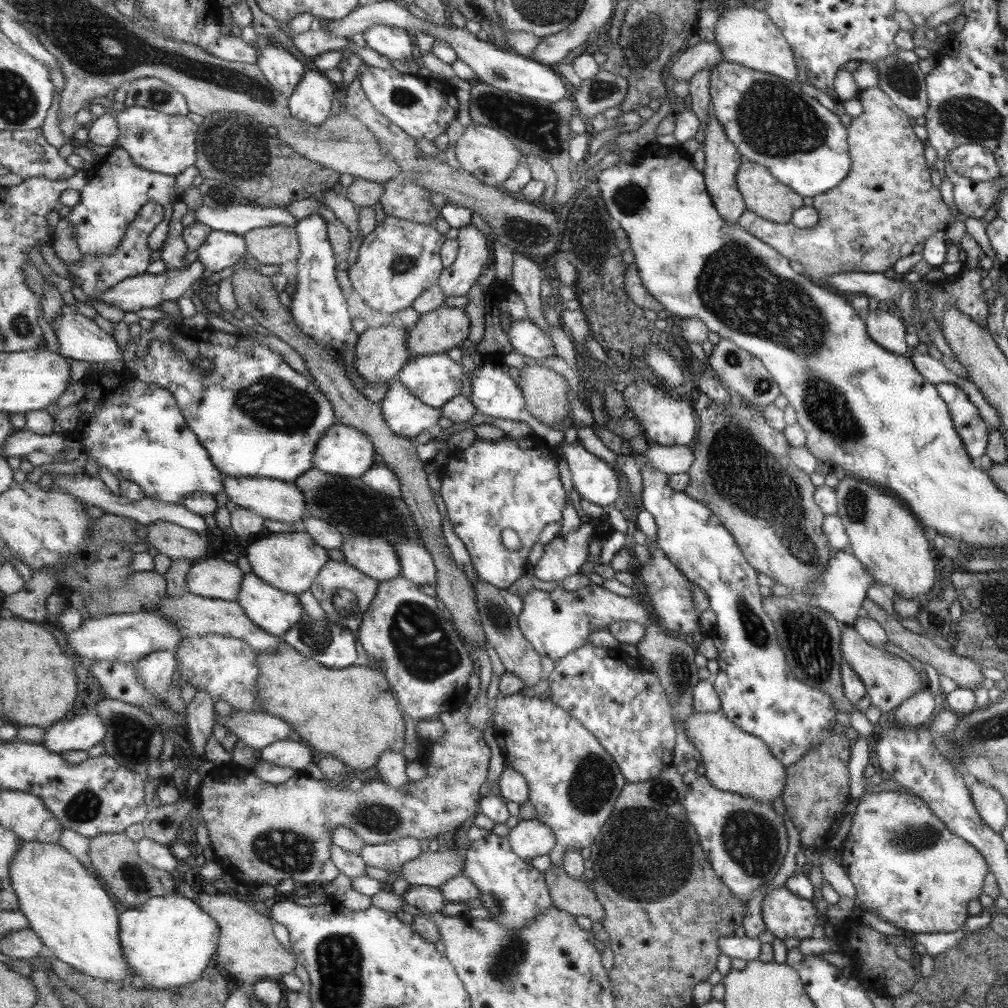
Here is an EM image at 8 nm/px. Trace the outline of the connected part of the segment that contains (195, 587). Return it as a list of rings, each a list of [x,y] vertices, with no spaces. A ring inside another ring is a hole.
[[[217,558],[193,561],[187,582],[190,593],[205,598],[236,601],[244,574],[235,563]]]

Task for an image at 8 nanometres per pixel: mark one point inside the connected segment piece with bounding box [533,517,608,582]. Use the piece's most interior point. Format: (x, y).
(562, 556)

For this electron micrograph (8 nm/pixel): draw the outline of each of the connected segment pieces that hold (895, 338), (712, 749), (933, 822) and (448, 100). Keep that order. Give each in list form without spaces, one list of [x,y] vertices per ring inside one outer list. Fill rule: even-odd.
[[[876,309],[865,316],[865,325],[868,335],[881,345],[881,348],[897,355],[904,355],[907,352],[907,344],[903,342],[905,324],[901,318]]]
[[[693,710],[685,722],[685,737],[699,752],[702,771],[713,788],[771,805],[784,791],[786,769],[759,737],[745,733],[722,713]]]
[[[877,792],[874,794],[863,794],[859,798],[857,806],[855,806],[855,814],[852,817],[851,825],[849,827],[848,835],[842,842],[841,847],[836,849],[840,852],[840,865],[845,869],[849,880],[853,883],[855,891],[855,900],[862,908],[867,908],[867,911],[873,912],[881,919],[896,926],[897,929],[908,930],[914,933],[933,933],[933,932],[955,932],[961,929],[965,918],[967,918],[967,902],[975,900],[982,892],[983,878],[987,874],[987,865],[985,864],[984,856],[968,841],[958,837],[948,829],[944,823],[932,814],[932,810],[928,808],[927,804],[920,800],[919,797],[908,794],[895,792]]]
[[[370,67],[360,72],[360,85],[365,96],[376,107],[377,112],[388,117],[393,124],[404,129],[410,137],[434,141],[443,134],[447,126],[457,118],[459,100],[449,84],[427,76],[415,78],[410,74],[399,74],[395,69]]]

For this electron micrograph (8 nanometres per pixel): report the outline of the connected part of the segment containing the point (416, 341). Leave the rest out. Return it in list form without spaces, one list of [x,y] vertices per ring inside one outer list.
[[[442,304],[432,312],[420,315],[413,327],[407,329],[407,351],[410,353],[410,358],[444,353],[450,348],[459,346],[461,341],[467,338],[468,332],[469,320],[463,307],[453,308],[447,304]]]

